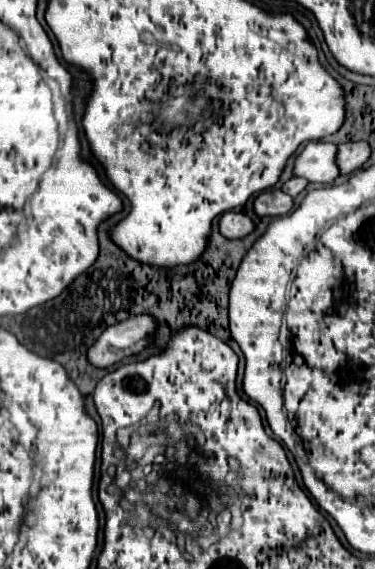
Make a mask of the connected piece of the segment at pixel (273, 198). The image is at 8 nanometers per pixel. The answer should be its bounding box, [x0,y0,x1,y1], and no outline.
[253,190,293,216]

